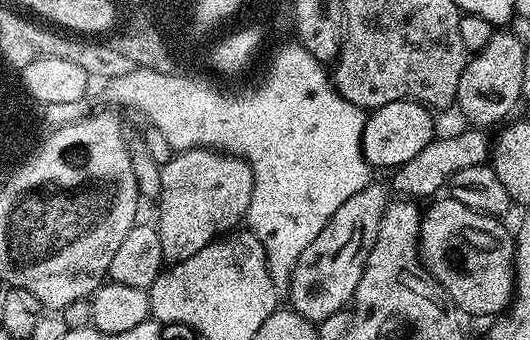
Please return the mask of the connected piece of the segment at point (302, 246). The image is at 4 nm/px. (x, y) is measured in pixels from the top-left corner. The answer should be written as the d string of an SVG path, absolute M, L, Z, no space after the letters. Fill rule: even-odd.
M297 42L286 45L271 58L273 66L263 86L235 96L221 96L213 92L209 84L199 80L185 80L182 76L176 78L173 72L167 74L138 67L123 74L123 78L99 78L99 97L93 102L99 108L124 108L133 89L136 106L151 120L164 142L173 148L172 151L215 148L244 159L253 170L247 228L259 238L267 254L267 266L274 286L285 290L288 289L289 279L295 270L295 262L299 262L298 255L303 254L303 250L307 250L311 242L315 242L319 230L327 226L331 214L335 214L335 210L339 210L339 206L347 202L347 198L359 194L359 190L363 190L371 182L371 165L366 160L361 145L366 111L337 92L324 63Z

